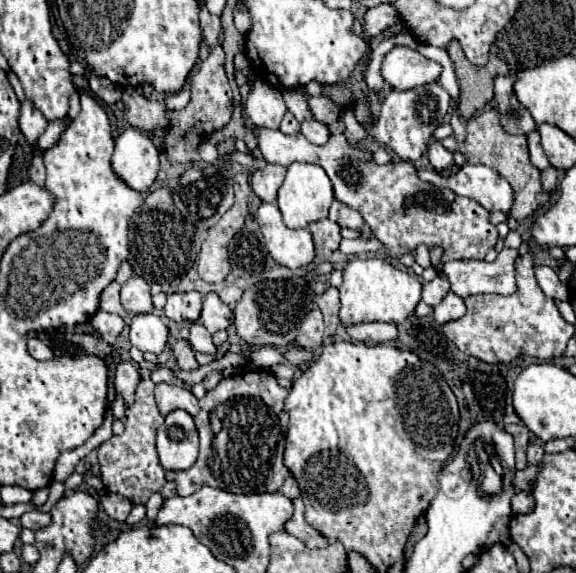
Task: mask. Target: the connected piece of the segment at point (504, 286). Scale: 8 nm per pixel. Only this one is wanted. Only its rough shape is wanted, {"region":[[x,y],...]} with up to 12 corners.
{"region":[[518,250],[494,262],[444,262],[440,274],[458,296],[512,294]]}

